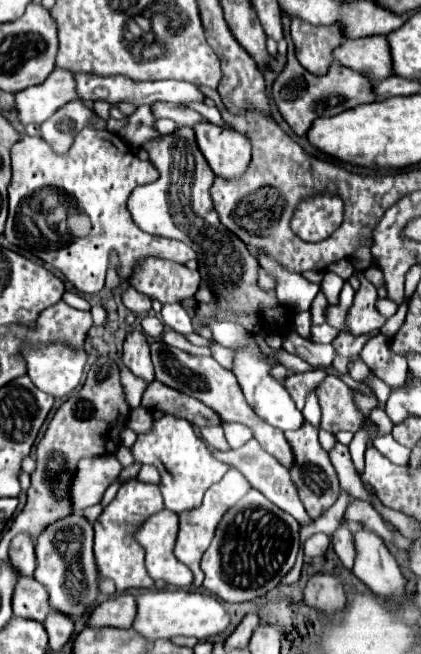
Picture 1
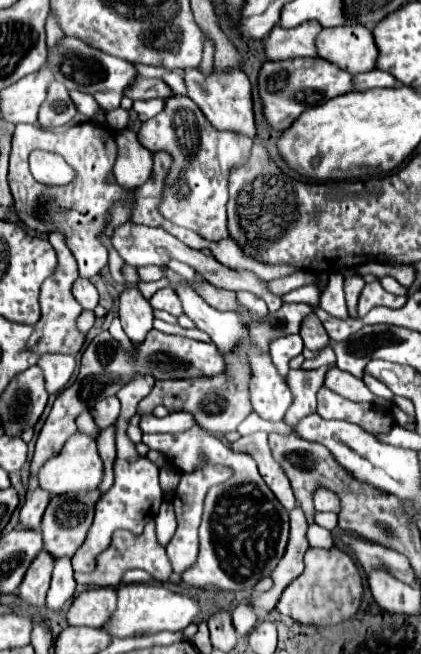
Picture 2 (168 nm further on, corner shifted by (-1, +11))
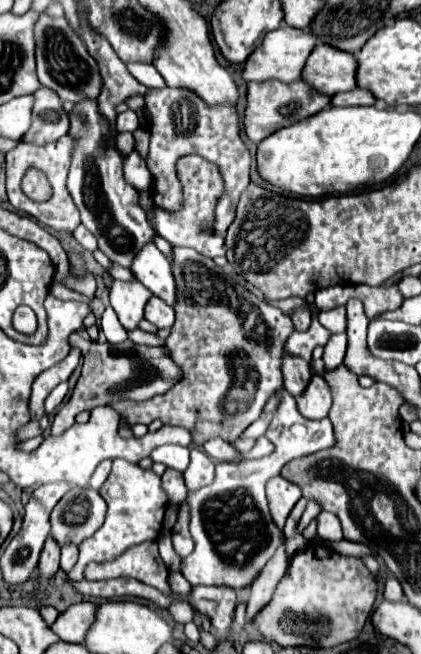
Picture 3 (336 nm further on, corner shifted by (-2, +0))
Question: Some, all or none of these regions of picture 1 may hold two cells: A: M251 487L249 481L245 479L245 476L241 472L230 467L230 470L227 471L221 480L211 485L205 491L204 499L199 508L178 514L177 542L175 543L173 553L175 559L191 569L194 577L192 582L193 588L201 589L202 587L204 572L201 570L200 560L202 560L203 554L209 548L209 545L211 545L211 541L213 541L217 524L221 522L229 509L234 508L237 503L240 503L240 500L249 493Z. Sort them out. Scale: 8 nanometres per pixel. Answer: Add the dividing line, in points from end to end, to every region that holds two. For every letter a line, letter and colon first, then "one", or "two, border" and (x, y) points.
A: one

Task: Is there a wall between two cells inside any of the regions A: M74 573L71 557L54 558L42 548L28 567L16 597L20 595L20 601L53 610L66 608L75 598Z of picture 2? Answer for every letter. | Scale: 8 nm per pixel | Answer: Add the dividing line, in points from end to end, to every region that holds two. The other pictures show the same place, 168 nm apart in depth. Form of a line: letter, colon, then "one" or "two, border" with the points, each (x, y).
A: two, border (55, 558), (45, 596), (45, 605)

